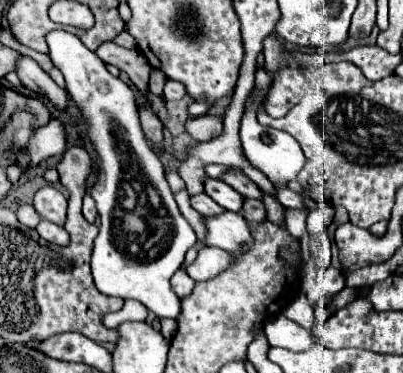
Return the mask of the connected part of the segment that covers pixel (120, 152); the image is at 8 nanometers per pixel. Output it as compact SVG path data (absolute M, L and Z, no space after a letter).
M55 30L47 34L47 44L49 44L49 56L53 64L63 72L65 88L83 116L85 134L97 152L97 182L91 188L91 196L97 202L97 212L101 218L91 260L95 286L105 296L117 296L123 300L133 298L139 302L147 302L149 310L153 310L161 318L177 318L179 298L171 290L169 280L175 274L175 270L181 268L185 252L197 244L197 236L191 224L179 212L173 192L165 180L163 164L141 130L135 94L123 80L111 76L103 60L99 60L95 52L85 48L85 44L77 36L63 30Z

